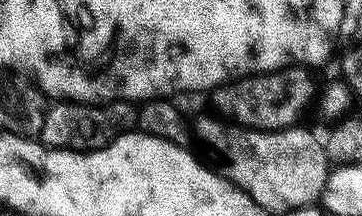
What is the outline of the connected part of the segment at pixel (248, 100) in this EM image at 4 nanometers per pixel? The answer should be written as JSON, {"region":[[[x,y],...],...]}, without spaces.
{"region":[[[292,65],[277,71],[258,75],[245,75],[242,79],[232,79],[222,87],[214,88],[214,110],[220,116],[234,121],[240,127],[256,131],[282,131],[294,127],[307,111],[311,98],[316,98],[315,79],[310,70],[302,65]]]}

